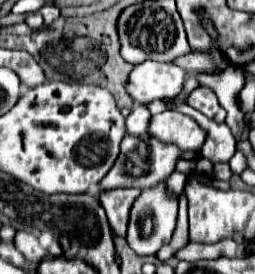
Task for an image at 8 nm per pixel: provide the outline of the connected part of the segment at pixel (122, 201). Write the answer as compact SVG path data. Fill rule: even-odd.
M116 188L100 192L100 204L106 210L108 222L112 222L112 230L116 236L126 236L128 212L138 194L140 194L138 188L120 188L120 190Z

